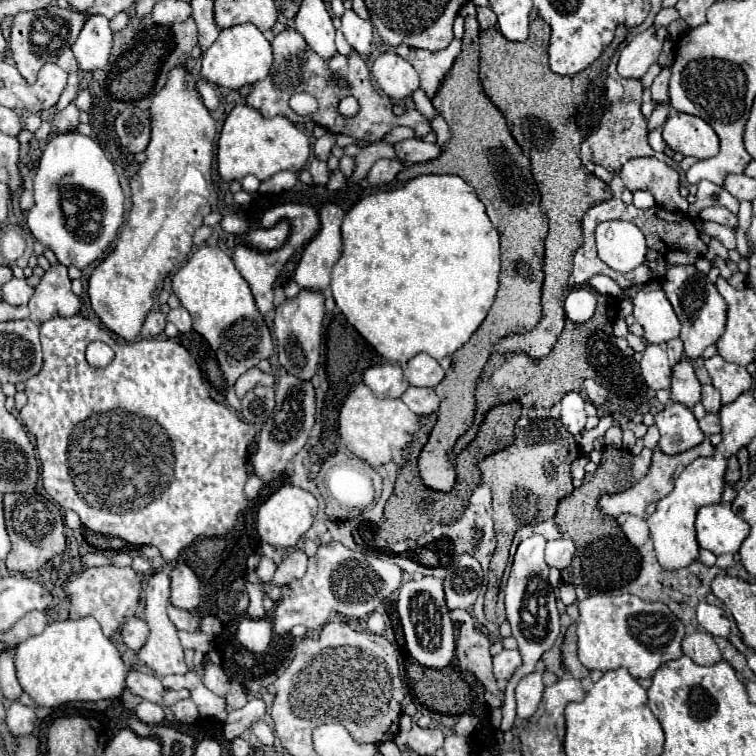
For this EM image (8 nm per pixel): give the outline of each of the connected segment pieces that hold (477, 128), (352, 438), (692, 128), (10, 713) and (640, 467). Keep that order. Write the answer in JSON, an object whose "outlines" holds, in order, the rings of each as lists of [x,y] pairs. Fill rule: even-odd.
{"outlines":[[[[465,17],[463,49],[453,67],[445,75],[441,89],[431,99],[437,113],[451,129],[449,143],[443,145],[441,157],[429,163],[407,165],[397,179],[407,183],[425,173],[453,173],[469,183],[483,205],[491,223],[499,231],[499,291],[485,321],[471,335],[471,339],[451,357],[451,369],[441,381],[443,399],[437,413],[437,423],[429,435],[427,445],[419,455],[419,473],[423,485],[433,491],[451,491],[455,485],[455,471],[449,469],[449,453],[459,435],[473,425],[475,415],[475,383],[485,367],[493,345],[507,335],[527,333],[541,319],[541,292],[544,281],[544,241],[547,237],[547,215],[541,211],[539,191],[531,177],[529,159],[507,129],[505,117],[483,93],[479,81],[479,23],[475,17]]],[[[363,383],[349,393],[339,413],[339,435],[345,447],[373,467],[389,463],[393,453],[401,451],[417,429],[419,417],[401,399],[377,399],[373,391]]],[[[673,111],[663,125],[665,143],[683,155],[709,159],[719,153],[719,137],[701,117]]],[[[13,701],[11,707],[7,709],[7,725],[11,729],[11,735],[17,737],[27,737],[35,729],[35,711],[33,707],[25,707],[19,701]]],[[[643,449],[643,451],[635,457],[635,461],[633,461],[633,477],[635,477],[635,481],[641,481],[641,477],[645,477],[645,473],[649,471],[651,455],[653,455],[651,449]]]]}

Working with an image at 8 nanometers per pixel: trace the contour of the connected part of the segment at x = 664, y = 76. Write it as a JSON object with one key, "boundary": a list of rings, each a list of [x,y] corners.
{"boundary":[[[663,67],[651,85],[651,97],[657,103],[667,103],[669,99],[669,77],[671,77],[671,67]]]}

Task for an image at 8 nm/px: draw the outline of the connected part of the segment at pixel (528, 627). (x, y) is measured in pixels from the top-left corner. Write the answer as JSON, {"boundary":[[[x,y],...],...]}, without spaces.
{"boundary":[[[533,535],[525,541],[519,543],[513,565],[511,565],[511,573],[505,585],[505,609],[507,609],[507,621],[511,625],[513,637],[519,643],[519,653],[523,657],[521,667],[517,669],[517,673],[511,677],[511,681],[507,683],[505,689],[505,701],[503,701],[503,723],[501,723],[501,731],[511,729],[517,713],[515,713],[515,687],[521,681],[521,677],[529,675],[535,671],[537,661],[543,657],[545,651],[549,651],[559,635],[559,611],[557,611],[557,603],[555,603],[555,595],[553,595],[553,587],[549,583],[549,565],[545,563],[543,557],[543,549],[545,549],[545,539],[539,535]]]}

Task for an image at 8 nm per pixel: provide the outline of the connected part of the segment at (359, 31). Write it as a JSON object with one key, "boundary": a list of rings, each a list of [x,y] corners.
{"boundary":[[[347,9],[341,17],[343,25],[341,25],[341,33],[345,35],[347,43],[359,53],[365,55],[371,51],[371,35],[373,35],[373,27],[371,21],[361,19],[353,9]]]}

